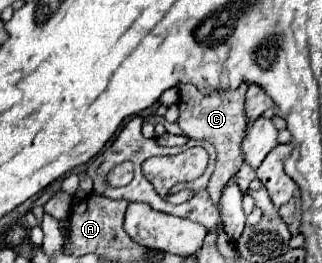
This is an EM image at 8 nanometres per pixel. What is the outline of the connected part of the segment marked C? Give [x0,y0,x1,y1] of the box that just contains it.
[179,84,247,206]

